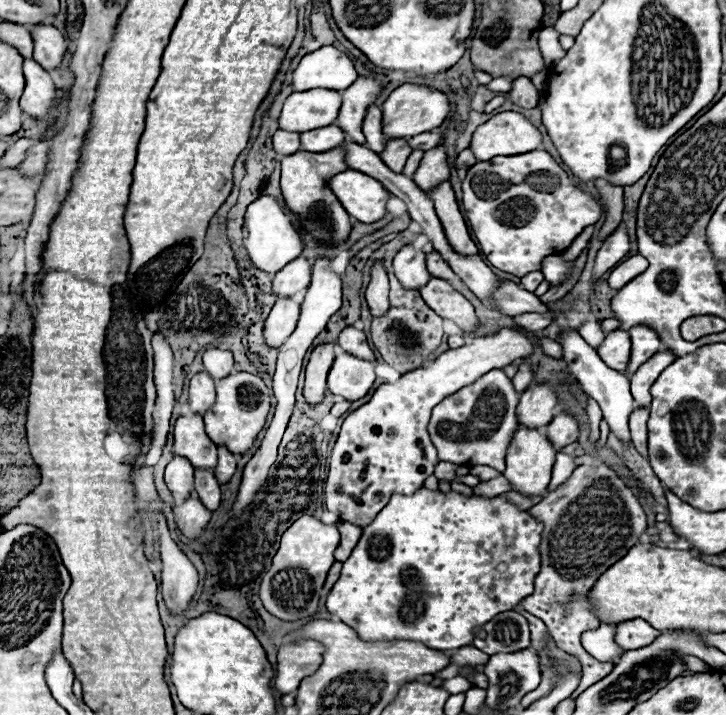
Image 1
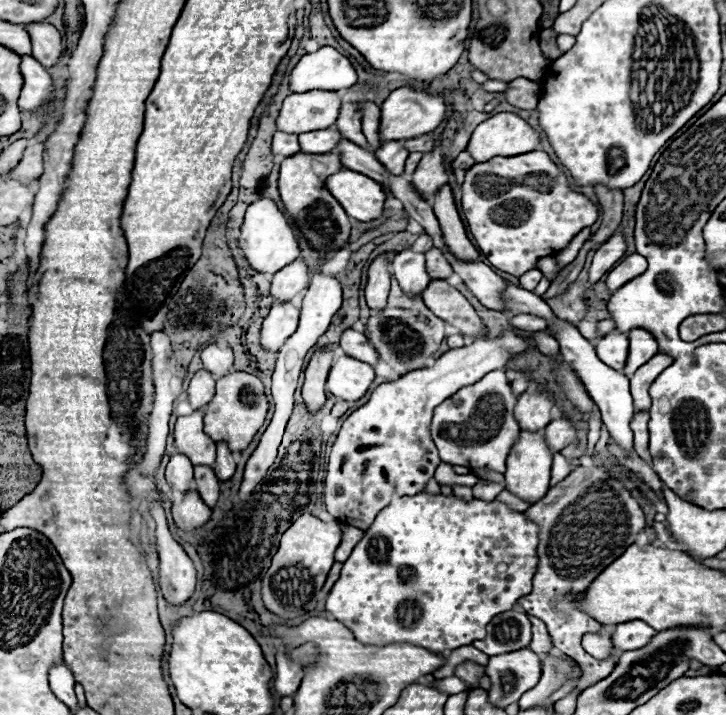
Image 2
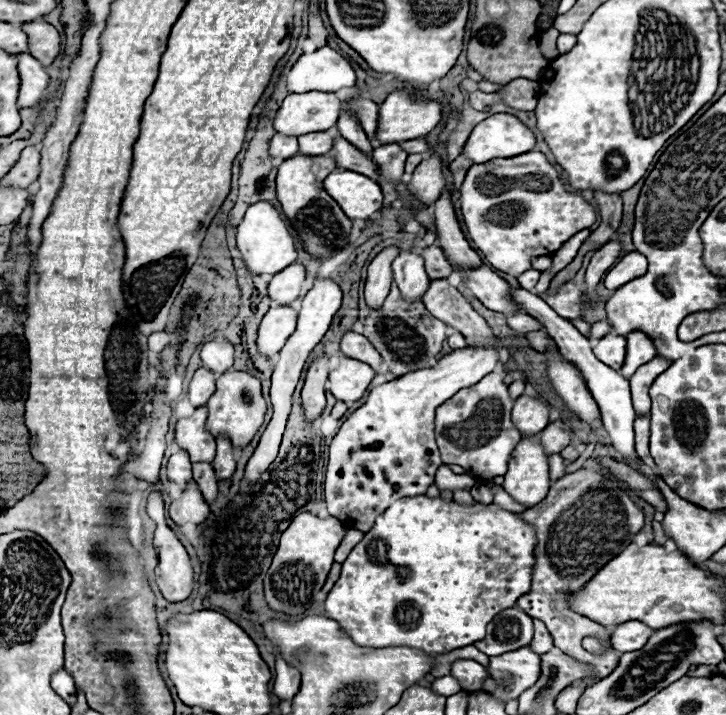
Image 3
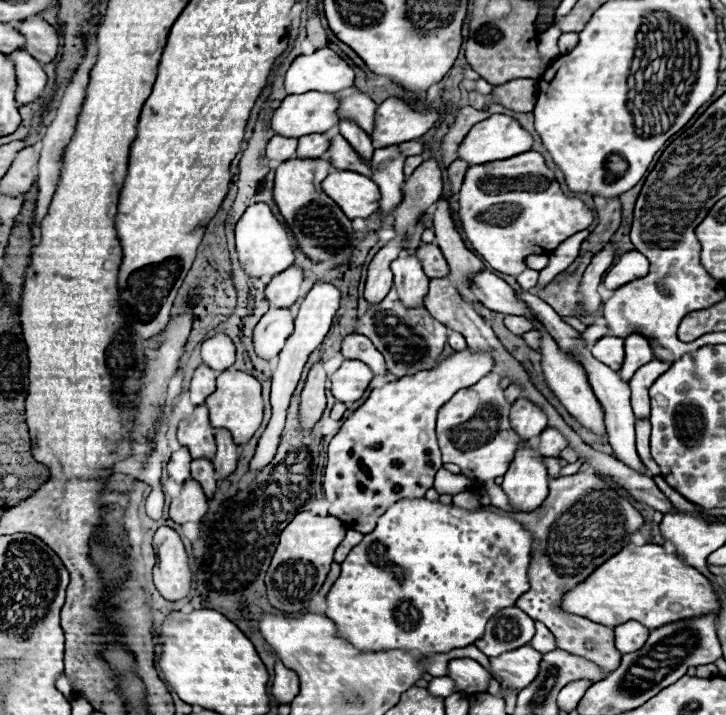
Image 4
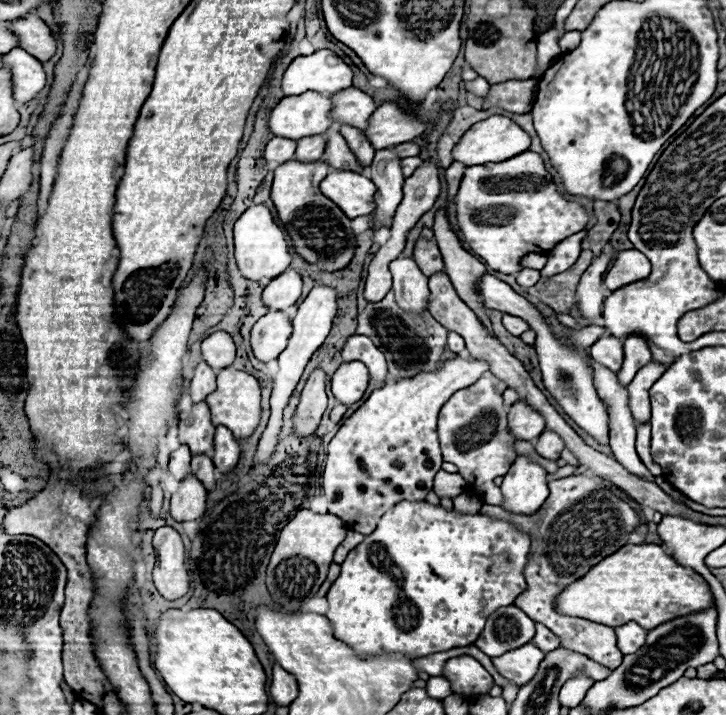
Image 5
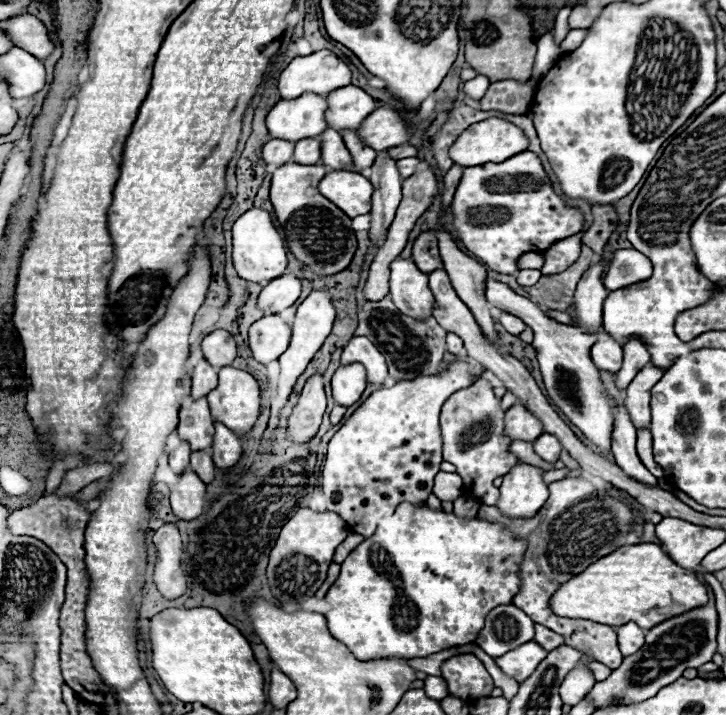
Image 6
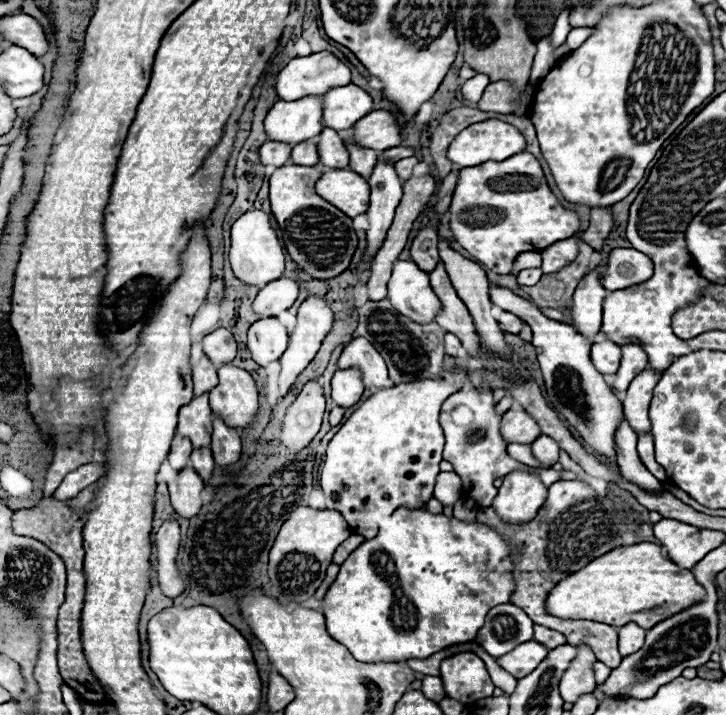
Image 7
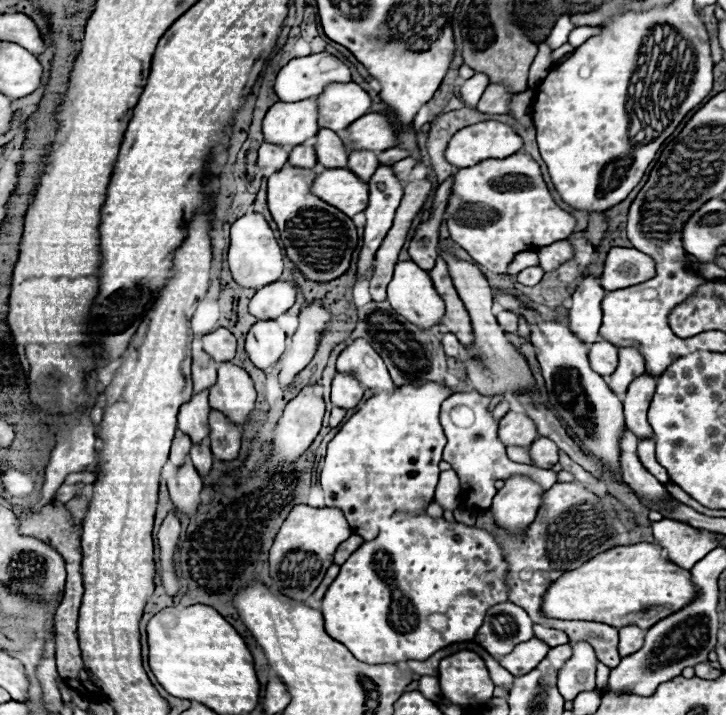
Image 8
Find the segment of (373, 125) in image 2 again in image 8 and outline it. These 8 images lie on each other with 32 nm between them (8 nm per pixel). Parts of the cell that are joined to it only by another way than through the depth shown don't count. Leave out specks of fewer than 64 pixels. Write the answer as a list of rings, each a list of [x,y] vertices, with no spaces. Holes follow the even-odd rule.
[[[354,82],[330,84],[318,96],[320,108],[320,128],[330,128],[334,132],[346,130],[354,120],[368,114],[372,106],[370,96]]]

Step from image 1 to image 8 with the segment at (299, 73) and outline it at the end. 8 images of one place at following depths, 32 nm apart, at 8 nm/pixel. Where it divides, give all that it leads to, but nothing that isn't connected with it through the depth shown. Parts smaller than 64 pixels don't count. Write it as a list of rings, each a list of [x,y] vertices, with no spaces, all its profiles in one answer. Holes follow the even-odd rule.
[[[328,52],[290,60],[276,76],[274,90],[280,100],[296,102],[324,92],[328,84],[350,82],[350,70]]]

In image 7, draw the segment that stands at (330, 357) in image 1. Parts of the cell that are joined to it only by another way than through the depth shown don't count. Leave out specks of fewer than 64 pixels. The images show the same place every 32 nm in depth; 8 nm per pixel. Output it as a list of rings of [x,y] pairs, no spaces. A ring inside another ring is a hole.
[[[310,380],[288,408],[282,426],[282,442],[290,450],[302,450],[312,442],[322,424],[326,400],[318,380]]]

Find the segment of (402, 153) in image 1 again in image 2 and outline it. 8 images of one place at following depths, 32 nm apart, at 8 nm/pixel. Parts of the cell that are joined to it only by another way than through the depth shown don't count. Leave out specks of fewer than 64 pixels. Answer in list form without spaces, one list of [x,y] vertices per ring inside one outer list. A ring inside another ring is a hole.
[[[392,140],[384,142],[380,150],[376,150],[376,158],[388,168],[388,172],[400,176],[404,172],[404,162],[408,158],[408,150],[404,148],[404,140]]]

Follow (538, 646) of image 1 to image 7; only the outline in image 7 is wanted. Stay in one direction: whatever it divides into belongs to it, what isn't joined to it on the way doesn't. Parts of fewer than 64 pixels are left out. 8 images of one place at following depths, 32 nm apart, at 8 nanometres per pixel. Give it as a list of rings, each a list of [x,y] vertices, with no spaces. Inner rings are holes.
[[[536,624],[534,630],[536,630],[536,636],[534,636],[534,638],[536,638],[540,644],[544,644],[548,650],[552,650],[552,648],[556,648],[556,646],[560,646],[560,644],[566,644],[566,640],[564,640],[564,636],[562,636],[560,632],[552,632],[550,628],[544,628],[544,626],[540,626],[540,624]]]

